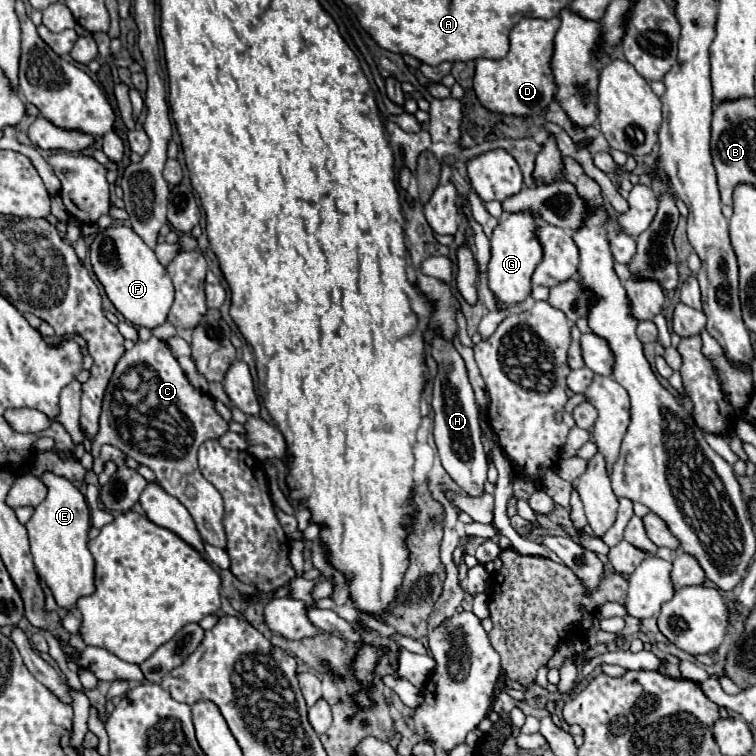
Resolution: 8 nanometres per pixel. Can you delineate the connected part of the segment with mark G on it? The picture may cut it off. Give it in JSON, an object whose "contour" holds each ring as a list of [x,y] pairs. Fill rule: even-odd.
{"contour":[[[511,213],[493,229],[487,281],[489,281],[489,289],[497,299],[499,309],[521,305],[531,295],[531,275],[543,257],[541,245],[535,237],[535,225],[537,223],[529,213]]]}

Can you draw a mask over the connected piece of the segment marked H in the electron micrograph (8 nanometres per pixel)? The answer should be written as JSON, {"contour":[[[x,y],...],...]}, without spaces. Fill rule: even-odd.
{"contour":[[[441,333],[435,335],[431,341],[431,357],[437,363],[437,375],[433,377],[433,401],[431,401],[433,423],[435,423],[433,427],[435,445],[439,449],[441,463],[445,471],[451,475],[451,479],[467,495],[477,497],[483,493],[483,483],[487,479],[487,455],[481,441],[479,409],[467,377],[467,369],[459,351]]]}

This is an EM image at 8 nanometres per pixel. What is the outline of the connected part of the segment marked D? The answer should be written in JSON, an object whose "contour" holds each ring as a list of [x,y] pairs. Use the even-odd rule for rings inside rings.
{"contour":[[[523,17],[509,33],[511,49],[503,59],[477,59],[473,89],[479,101],[489,109],[505,115],[537,115],[543,113],[555,95],[553,73],[549,61],[553,57],[553,37],[559,29],[559,17],[535,19]]]}

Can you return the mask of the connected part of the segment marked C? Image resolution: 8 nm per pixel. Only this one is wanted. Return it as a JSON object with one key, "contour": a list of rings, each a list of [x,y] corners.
{"contour":[[[151,337],[149,341],[137,341],[133,349],[125,351],[117,361],[109,387],[105,391],[99,433],[93,441],[93,457],[97,457],[101,445],[113,445],[141,465],[147,465],[163,491],[173,495],[191,513],[205,543],[225,547],[223,533],[223,497],[211,485],[195,465],[197,449],[207,439],[219,439],[229,431],[229,425],[215,411],[213,397],[197,391],[171,349]]]}

